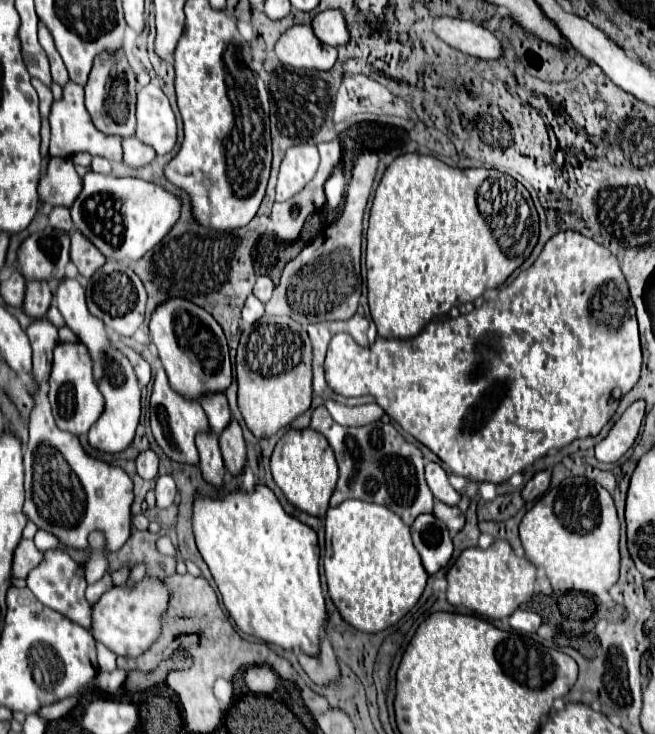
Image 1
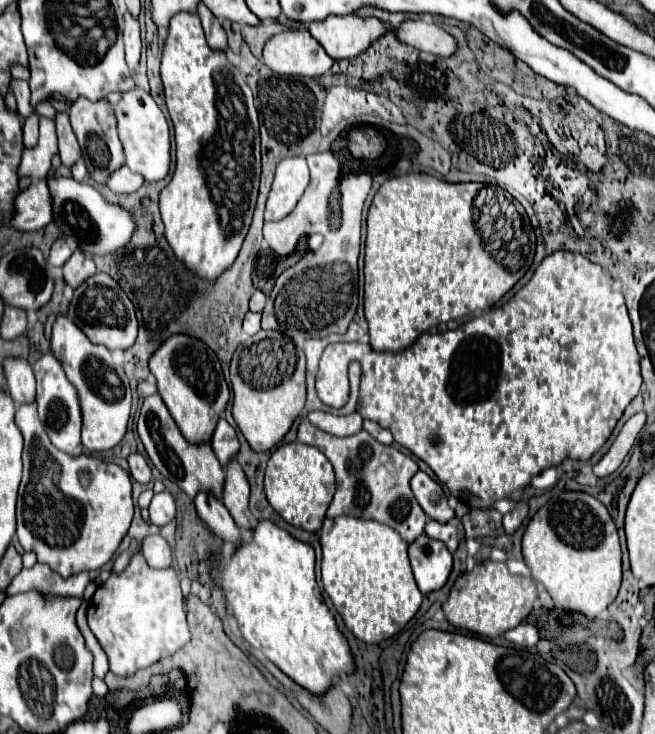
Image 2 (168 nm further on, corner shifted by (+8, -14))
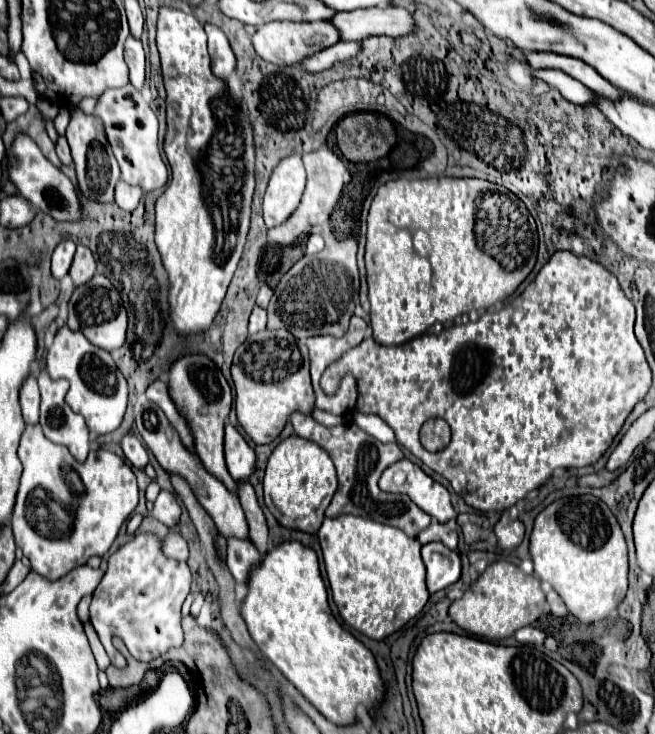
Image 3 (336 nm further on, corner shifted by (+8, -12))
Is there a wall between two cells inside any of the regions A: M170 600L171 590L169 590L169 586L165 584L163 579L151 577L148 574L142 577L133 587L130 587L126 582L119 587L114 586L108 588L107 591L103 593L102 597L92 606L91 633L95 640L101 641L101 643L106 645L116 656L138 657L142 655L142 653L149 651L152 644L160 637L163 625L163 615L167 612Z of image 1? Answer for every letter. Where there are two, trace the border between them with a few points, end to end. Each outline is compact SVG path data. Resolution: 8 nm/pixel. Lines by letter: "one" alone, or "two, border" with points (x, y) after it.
A: one

